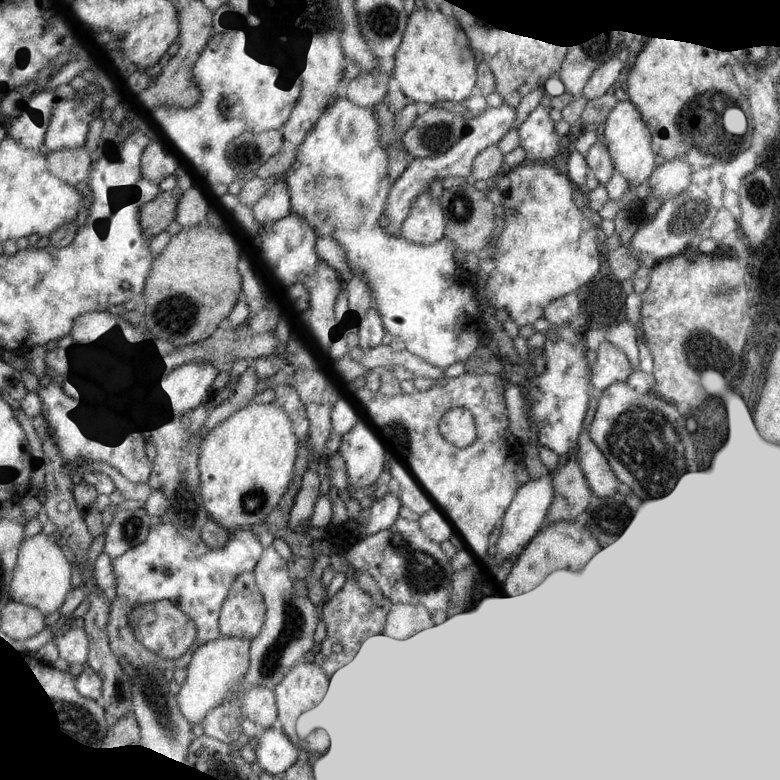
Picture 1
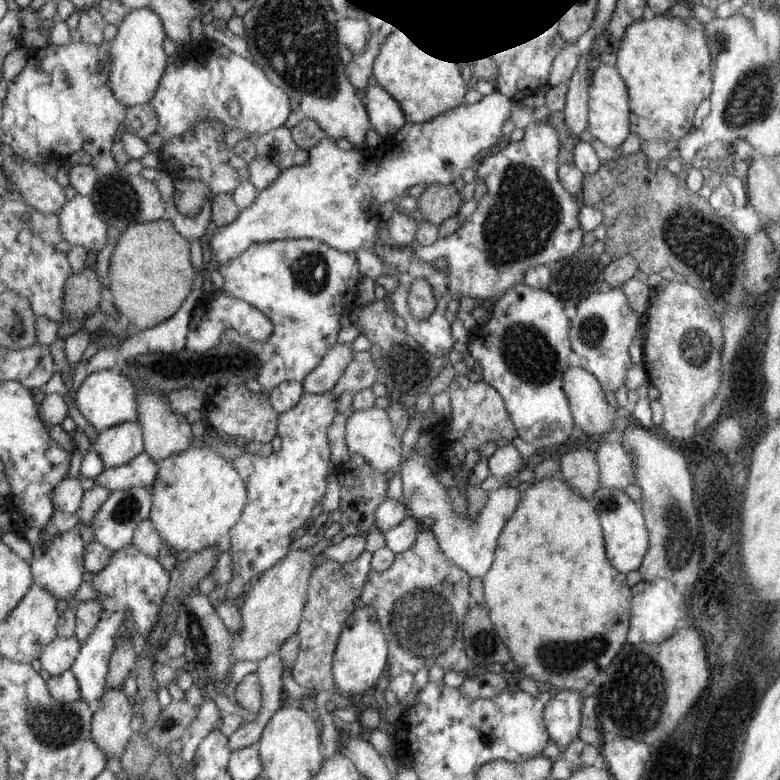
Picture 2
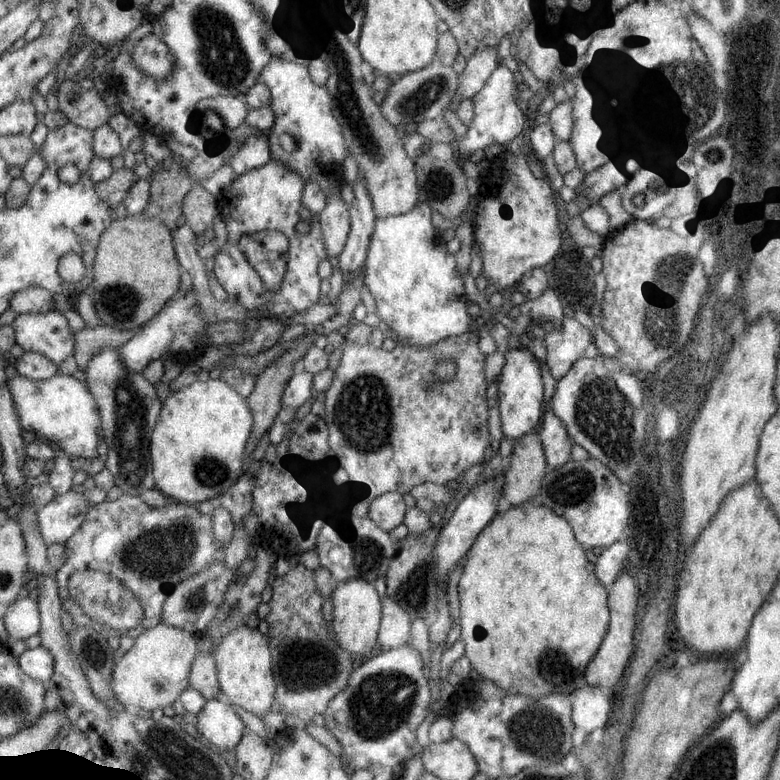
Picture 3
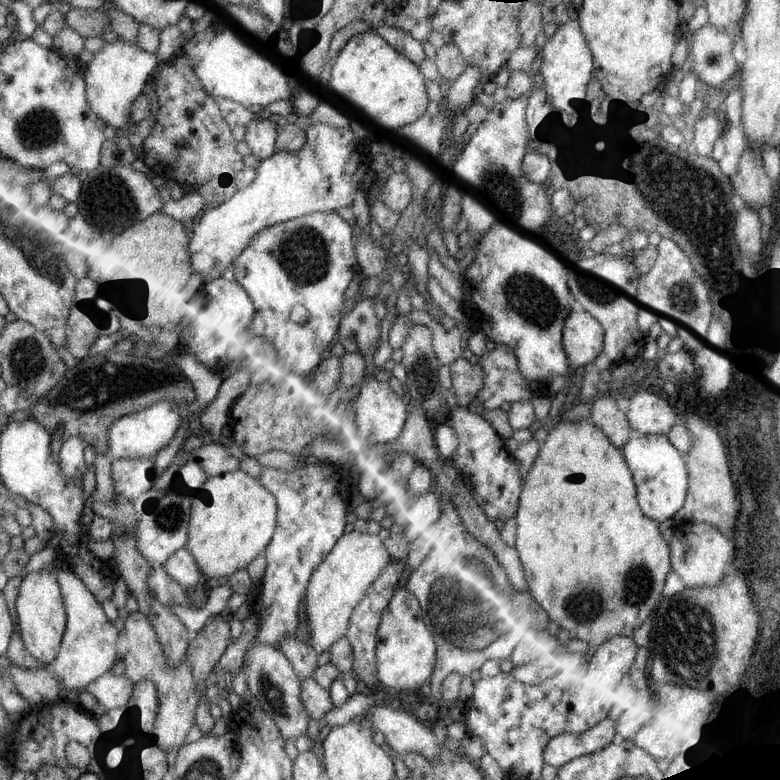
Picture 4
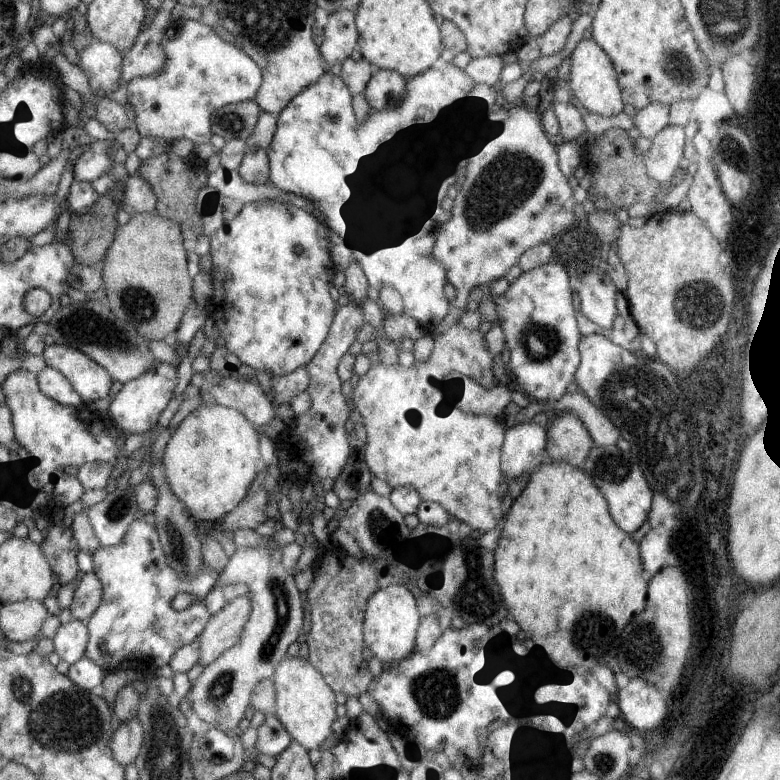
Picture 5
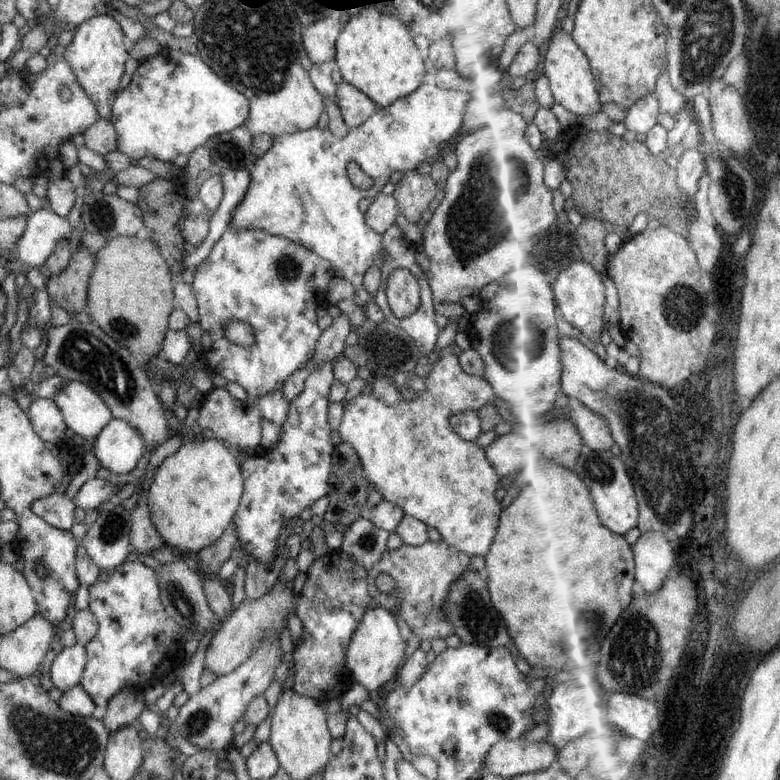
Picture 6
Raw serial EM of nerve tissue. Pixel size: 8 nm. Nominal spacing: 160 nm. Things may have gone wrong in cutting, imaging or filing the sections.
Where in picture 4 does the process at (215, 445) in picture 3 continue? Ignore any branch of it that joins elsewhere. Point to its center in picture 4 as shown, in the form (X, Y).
(235, 516)

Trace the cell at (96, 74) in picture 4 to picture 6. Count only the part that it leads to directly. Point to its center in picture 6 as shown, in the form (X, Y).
(99, 55)

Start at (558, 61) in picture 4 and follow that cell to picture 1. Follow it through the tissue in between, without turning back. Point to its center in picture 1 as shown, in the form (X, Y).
(628, 140)

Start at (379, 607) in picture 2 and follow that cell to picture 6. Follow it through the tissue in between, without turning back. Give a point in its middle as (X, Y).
(423, 573)

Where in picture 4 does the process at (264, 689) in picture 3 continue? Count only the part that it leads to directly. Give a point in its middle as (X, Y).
(356, 767)

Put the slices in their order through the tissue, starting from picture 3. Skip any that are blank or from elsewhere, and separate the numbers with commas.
3, 1, 5, 6, 2, 4

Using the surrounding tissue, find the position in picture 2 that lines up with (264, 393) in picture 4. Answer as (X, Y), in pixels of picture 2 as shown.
(240, 390)

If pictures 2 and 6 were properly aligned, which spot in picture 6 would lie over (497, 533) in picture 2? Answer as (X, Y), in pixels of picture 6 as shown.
(493, 515)

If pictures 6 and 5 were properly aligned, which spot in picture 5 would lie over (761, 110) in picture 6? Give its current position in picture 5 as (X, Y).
(779, 105)

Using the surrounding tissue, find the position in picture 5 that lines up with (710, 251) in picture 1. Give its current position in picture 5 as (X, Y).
(683, 200)

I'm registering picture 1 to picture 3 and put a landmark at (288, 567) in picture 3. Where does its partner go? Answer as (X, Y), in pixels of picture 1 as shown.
(342, 590)

